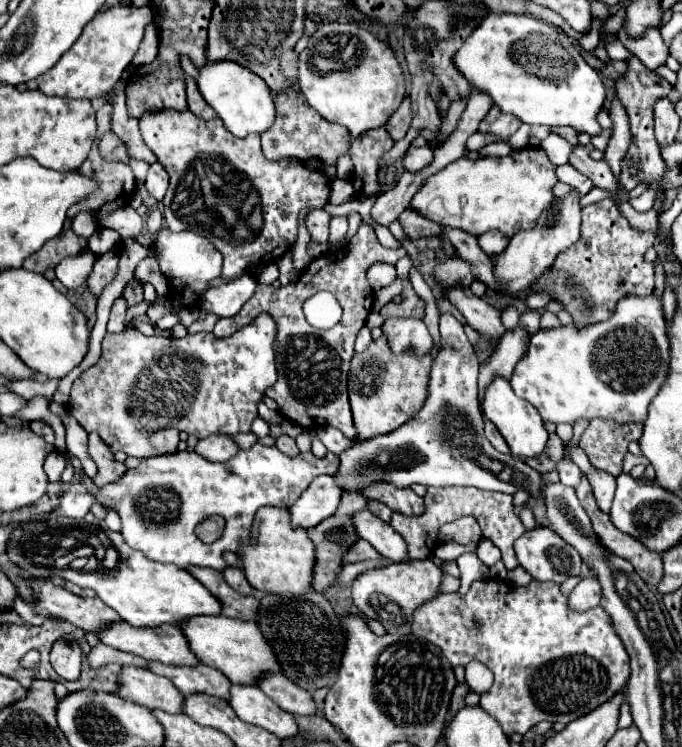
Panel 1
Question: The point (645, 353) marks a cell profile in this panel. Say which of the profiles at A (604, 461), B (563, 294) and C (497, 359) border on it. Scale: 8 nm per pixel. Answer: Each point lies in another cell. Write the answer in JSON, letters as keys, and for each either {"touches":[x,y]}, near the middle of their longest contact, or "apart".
{"A":{"touches":[615,421]},"B":{"touches":[613,311]},"C":{"touches":[520,358]}}

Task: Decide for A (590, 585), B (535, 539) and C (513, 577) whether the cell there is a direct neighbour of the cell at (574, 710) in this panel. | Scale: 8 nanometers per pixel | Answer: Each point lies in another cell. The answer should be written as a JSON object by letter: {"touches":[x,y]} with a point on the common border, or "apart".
{"A":{"touches":[579,610]},"B":{"touches":[547,580]},"C":{"touches":[517,585]}}

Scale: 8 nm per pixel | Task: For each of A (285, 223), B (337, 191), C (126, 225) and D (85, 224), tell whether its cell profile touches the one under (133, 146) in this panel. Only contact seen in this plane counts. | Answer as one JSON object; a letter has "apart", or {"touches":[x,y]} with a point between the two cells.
{"A":{"touches":[145,141]},"B":"apart","C":"apart","D":"apart"}

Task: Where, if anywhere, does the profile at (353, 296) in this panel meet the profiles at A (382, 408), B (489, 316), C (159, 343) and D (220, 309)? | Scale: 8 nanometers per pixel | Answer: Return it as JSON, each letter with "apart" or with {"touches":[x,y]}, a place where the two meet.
{"A":{"touches":[348,398]},"B":"apart","C":{"touches":[276,341]},"D":{"touches":[242,306]}}

